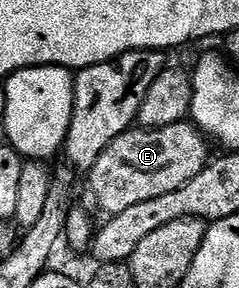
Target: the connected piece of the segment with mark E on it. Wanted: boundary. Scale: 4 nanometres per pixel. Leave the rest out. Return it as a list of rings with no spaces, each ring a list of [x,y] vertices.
[[[187,120],[157,129],[127,129],[98,155],[98,163],[94,163],[91,173],[87,174],[86,181],[97,207],[104,215],[115,215],[138,203],[146,203],[146,199],[158,199],[158,195],[186,187],[194,175],[208,166],[208,144],[209,138]]]

